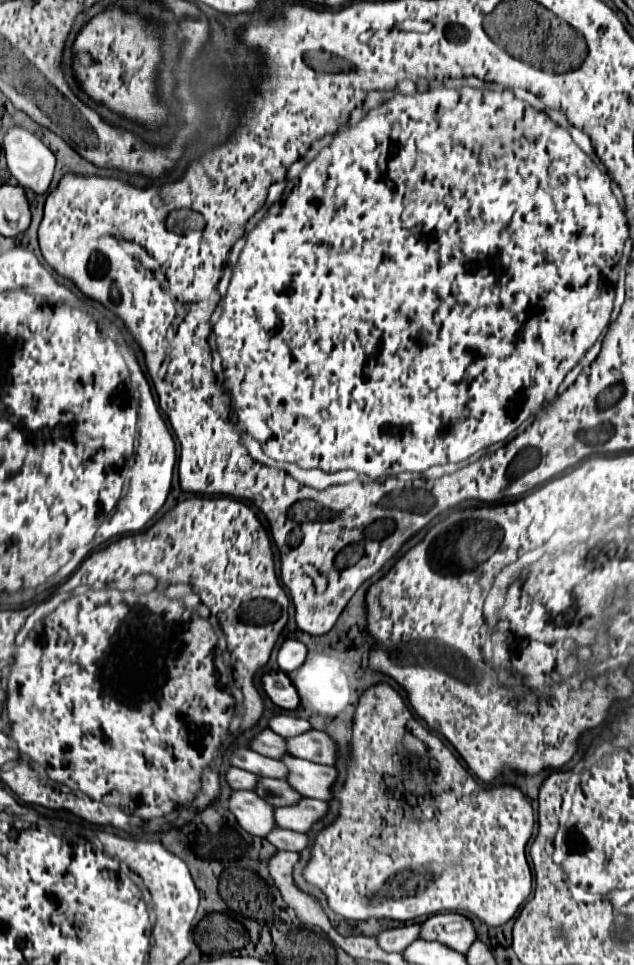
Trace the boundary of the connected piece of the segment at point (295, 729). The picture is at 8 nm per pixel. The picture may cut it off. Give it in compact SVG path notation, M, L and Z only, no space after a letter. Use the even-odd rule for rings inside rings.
M276 715L270 719L270 729L274 733L278 733L280 737L296 737L296 735L310 731L312 725L310 725L310 721L298 719L292 715Z

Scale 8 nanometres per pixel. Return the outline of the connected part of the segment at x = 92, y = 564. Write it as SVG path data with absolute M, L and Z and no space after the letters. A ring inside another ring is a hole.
M193 496L179 501L161 518L152 527L142 531L146 535L142 533L126 535L110 543L106 549L92 552L59 589L65 589L65 592L69 593L78 587L78 583L104 587L116 579L132 579L138 573L152 573L157 582L166 588L177 583L189 584L193 592L197 593L200 599L210 607L210 611L218 618L219 625L224 631L227 647L234 657L236 685L242 689L244 699L246 699L246 713L242 717L242 729L255 728L264 712L264 701L254 685L254 677L268 663L272 647L276 645L282 629L288 623L288 605L290 605L274 571L274 555L270 549L270 537L266 529L260 525L256 513L246 503L228 499L228 497L209 499Z

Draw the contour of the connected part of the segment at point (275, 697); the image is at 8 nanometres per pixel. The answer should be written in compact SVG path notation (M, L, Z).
M278 671L278 673L266 673L262 677L262 687L268 693L268 697L282 709L292 711L300 705L300 697L298 691L294 687L294 683L288 679L286 673Z

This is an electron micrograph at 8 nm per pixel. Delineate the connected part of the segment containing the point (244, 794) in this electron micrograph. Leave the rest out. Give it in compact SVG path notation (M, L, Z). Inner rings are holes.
M234 791L228 805L240 827L250 835L264 839L272 829L278 827L274 821L274 807L254 791Z

